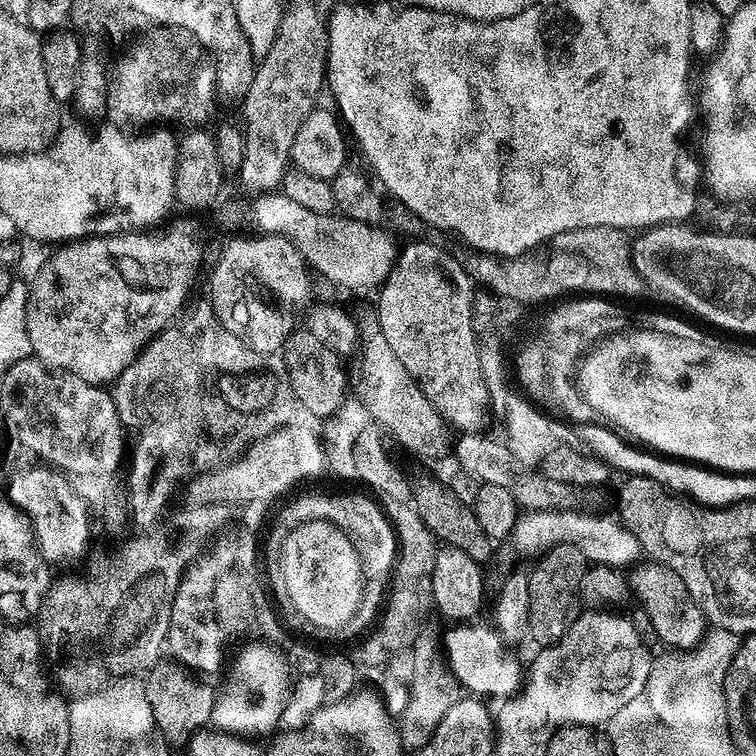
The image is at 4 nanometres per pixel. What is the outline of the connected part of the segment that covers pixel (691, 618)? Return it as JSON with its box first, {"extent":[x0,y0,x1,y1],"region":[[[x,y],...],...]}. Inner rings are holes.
{"extent":[627,562,706,650],"region":[[[642,562],[631,569],[627,577],[631,595],[636,598],[642,610],[646,610],[647,617],[653,626],[655,639],[669,644],[672,650],[691,650],[699,647],[706,633],[704,611],[690,598],[690,590],[686,590],[686,582],[674,574],[666,566],[655,562]]]}

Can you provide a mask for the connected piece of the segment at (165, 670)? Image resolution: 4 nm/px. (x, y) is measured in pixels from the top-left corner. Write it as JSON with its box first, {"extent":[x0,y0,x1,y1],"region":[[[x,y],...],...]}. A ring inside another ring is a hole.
{"extent":[144,662,217,750],"region":[[[175,662],[158,663],[147,673],[144,680],[146,702],[150,702],[150,710],[162,738],[173,750],[183,749],[196,732],[209,727],[217,693],[212,692],[211,686],[203,682],[208,683],[193,675],[184,665]]]}

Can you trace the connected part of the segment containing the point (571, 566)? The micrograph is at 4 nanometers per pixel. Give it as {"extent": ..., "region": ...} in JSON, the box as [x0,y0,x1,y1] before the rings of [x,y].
{"extent":[527,544,586,646],"region":[[[553,544],[529,574],[530,614],[527,635],[537,640],[537,645],[547,646],[558,642],[562,634],[575,622],[581,611],[580,579],[586,567],[582,550],[573,544]]]}

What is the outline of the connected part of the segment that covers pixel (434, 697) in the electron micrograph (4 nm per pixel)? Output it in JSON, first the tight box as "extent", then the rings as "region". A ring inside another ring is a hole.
{"extent":[400,634,460,752],"region":[[[422,634],[415,640],[414,672],[410,682],[408,704],[400,717],[401,747],[409,752],[415,752],[430,740],[446,712],[460,699],[459,681],[440,657],[437,639],[435,642],[428,635]]]}

